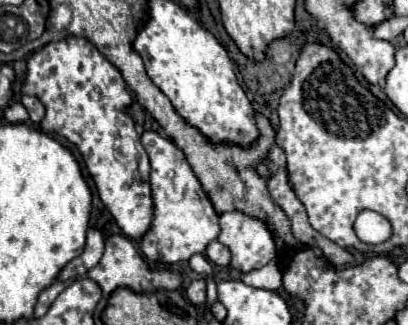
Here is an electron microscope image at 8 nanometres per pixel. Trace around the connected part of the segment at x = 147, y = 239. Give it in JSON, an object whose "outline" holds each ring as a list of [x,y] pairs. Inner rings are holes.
{"outline":[[[146,131],[142,135],[142,145],[150,155],[150,185],[154,195],[154,221],[142,239],[142,253],[148,259],[158,259],[160,265],[174,265],[180,259],[190,259],[194,253],[204,253],[206,245],[220,233],[218,213],[214,211],[184,153],[156,131]]]}

